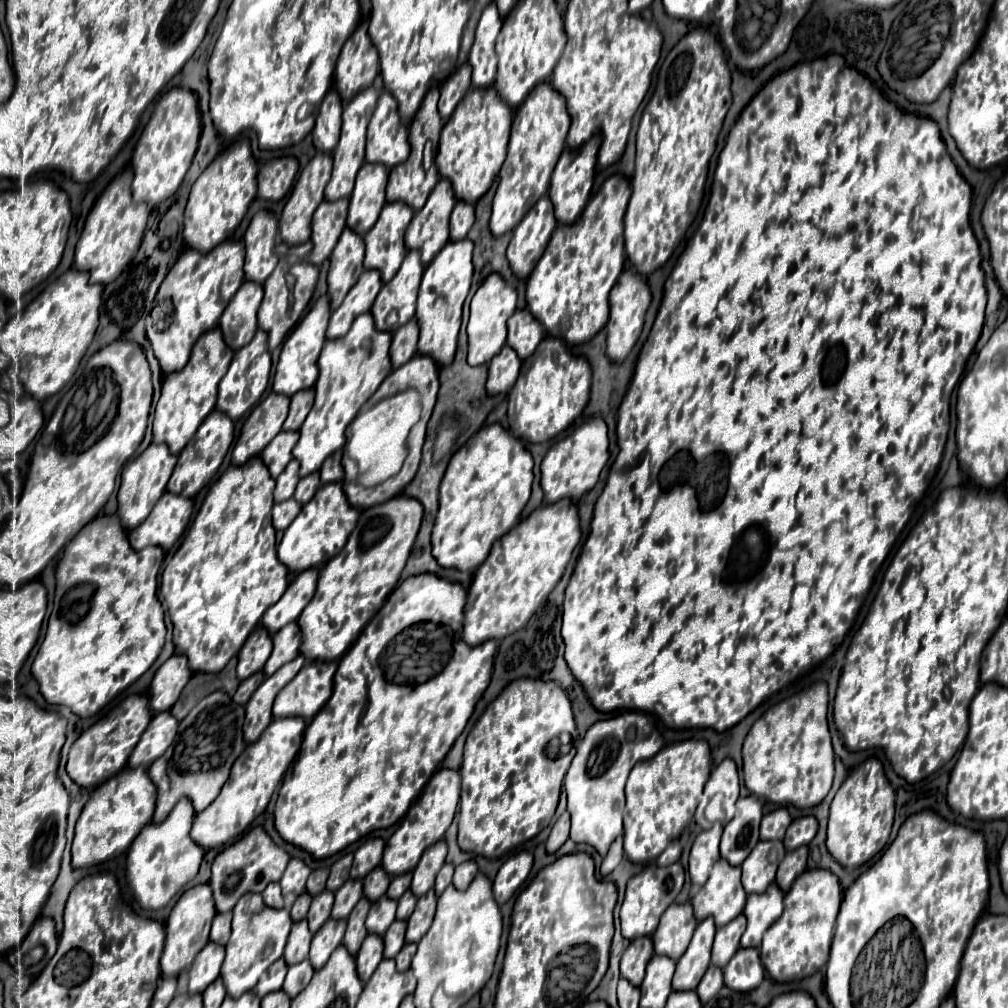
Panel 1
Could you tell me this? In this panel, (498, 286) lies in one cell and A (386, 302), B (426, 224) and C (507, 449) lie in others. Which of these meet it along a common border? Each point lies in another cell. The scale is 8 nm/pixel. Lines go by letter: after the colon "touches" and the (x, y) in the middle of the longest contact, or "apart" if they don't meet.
A: apart
B: apart
C: apart

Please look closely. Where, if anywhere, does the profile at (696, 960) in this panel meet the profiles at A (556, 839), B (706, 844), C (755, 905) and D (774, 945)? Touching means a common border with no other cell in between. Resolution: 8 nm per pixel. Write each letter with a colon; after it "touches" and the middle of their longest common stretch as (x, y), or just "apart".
A: apart
B: apart
C: apart
D: apart

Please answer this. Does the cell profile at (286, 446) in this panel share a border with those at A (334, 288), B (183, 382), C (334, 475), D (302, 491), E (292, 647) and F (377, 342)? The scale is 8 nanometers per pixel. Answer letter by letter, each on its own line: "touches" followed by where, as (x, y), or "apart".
A: apart
B: apart
C: apart
D: apart
E: apart
F: touches (295, 445)

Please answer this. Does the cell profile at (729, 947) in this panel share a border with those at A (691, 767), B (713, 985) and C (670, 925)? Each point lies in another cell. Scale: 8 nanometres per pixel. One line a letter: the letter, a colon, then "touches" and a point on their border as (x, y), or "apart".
A: apart
B: touches (716, 966)
C: apart

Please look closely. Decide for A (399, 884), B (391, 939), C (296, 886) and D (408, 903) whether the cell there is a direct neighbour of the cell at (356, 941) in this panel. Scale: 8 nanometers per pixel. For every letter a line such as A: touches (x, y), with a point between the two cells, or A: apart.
A: apart
B: apart
C: apart
D: apart

